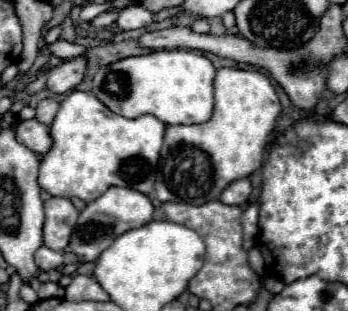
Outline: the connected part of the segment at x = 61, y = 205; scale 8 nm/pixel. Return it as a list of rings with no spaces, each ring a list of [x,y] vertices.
[[[49,197],[45,201],[45,225],[43,225],[43,245],[53,251],[65,251],[71,241],[71,227],[79,211],[65,197]]]

